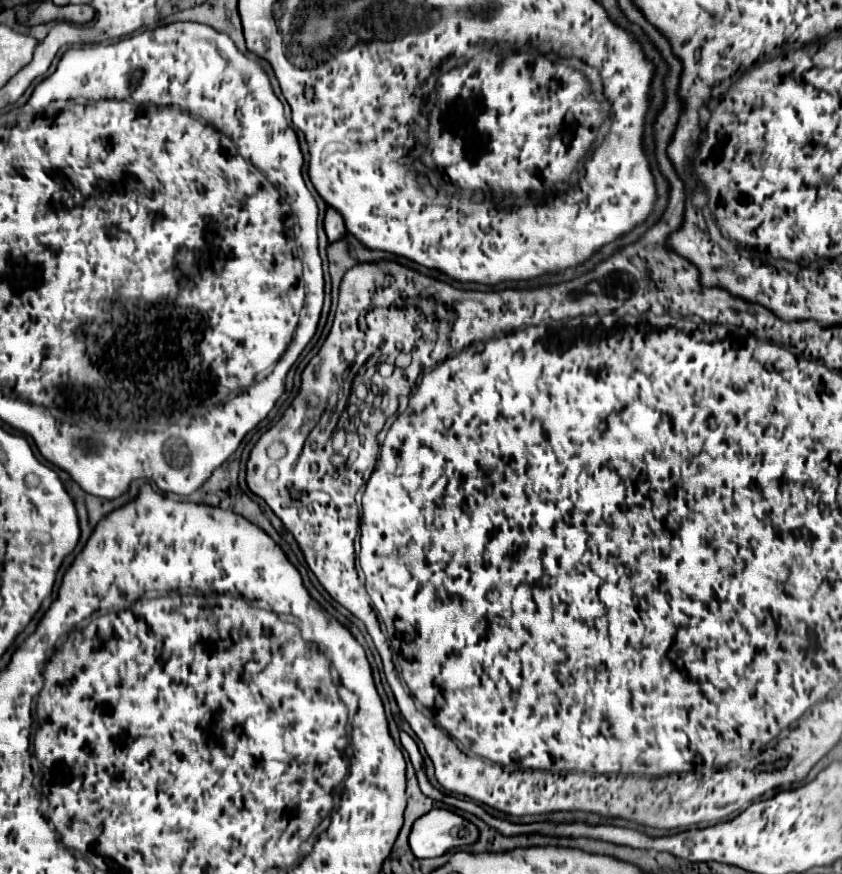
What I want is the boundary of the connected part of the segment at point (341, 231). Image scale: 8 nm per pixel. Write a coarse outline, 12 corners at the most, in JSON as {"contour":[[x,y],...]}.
{"contour":[[326,210],[324,230],[330,242],[346,236],[344,220],[336,210]]}

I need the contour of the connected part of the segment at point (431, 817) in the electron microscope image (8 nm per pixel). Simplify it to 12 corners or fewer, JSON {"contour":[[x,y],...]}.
{"contour":[[430,810],[408,840],[416,858],[438,858],[478,842],[456,812]]}

